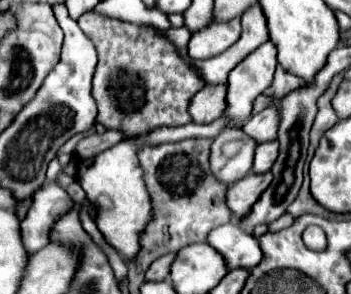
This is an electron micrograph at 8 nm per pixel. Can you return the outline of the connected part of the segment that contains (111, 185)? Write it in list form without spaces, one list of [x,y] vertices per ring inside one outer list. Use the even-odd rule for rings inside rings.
[[[219,118],[209,126],[189,122],[189,124],[177,126],[177,128],[167,128],[167,126],[155,128],[145,134],[121,140],[119,144],[115,144],[113,148],[107,148],[105,152],[97,154],[91,160],[87,158],[87,160],[77,162],[77,180],[79,180],[81,188],[85,190],[87,198],[91,202],[95,202],[97,226],[111,246],[115,246],[127,258],[133,258],[139,248],[141,228],[145,228],[145,224],[149,222],[149,216],[151,216],[149,194],[145,192],[145,182],[141,176],[143,170],[141,170],[139,158],[137,158],[139,148],[157,146],[157,144],[165,144],[165,142],[179,142],[185,138],[215,138],[215,136],[219,136],[223,124],[225,124],[225,120]]]

